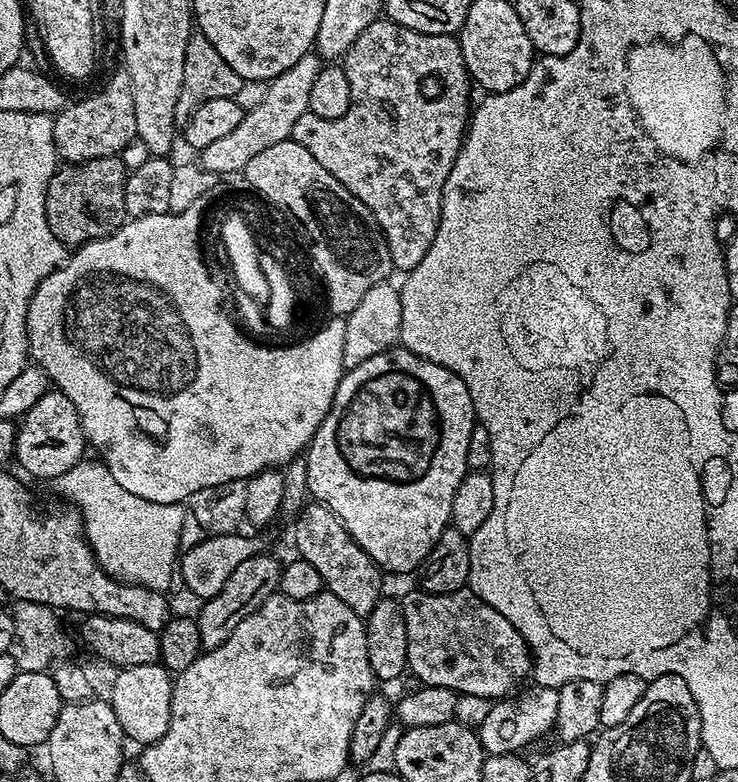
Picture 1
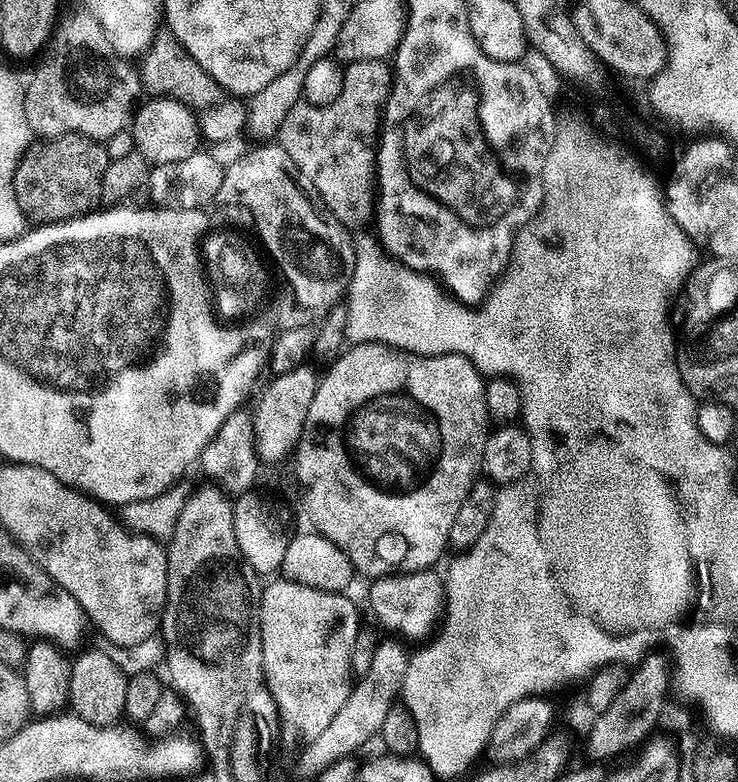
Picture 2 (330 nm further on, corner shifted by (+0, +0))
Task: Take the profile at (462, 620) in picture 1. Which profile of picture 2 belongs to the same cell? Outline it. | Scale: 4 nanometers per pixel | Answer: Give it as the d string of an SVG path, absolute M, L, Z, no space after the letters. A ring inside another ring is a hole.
M436 570L401 572L394 576L381 576L373 579L369 584L372 585L368 588L368 604L376 615L375 623L381 629L384 627L388 634L395 634L397 637L405 636L405 638L400 637L405 641L424 639L427 641L437 631L446 611L441 573L436 573Z

